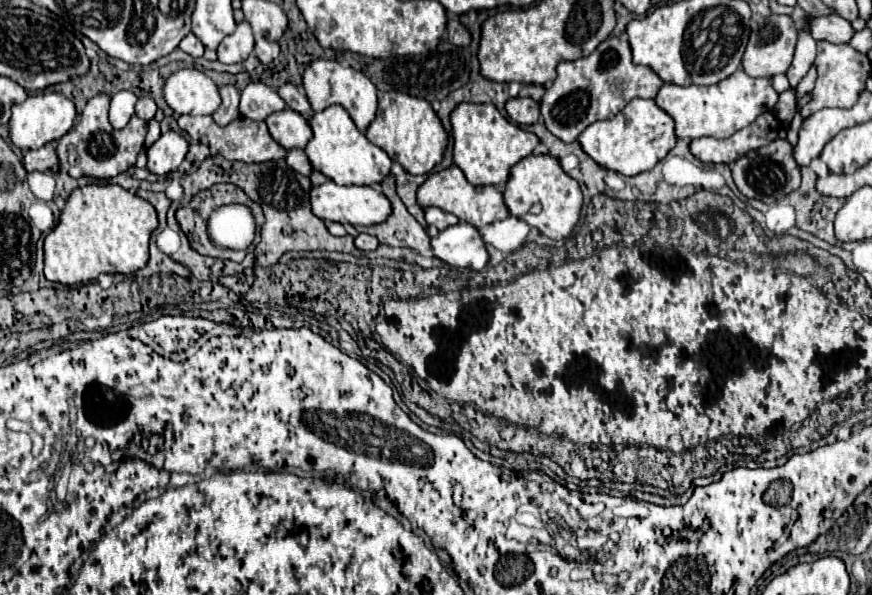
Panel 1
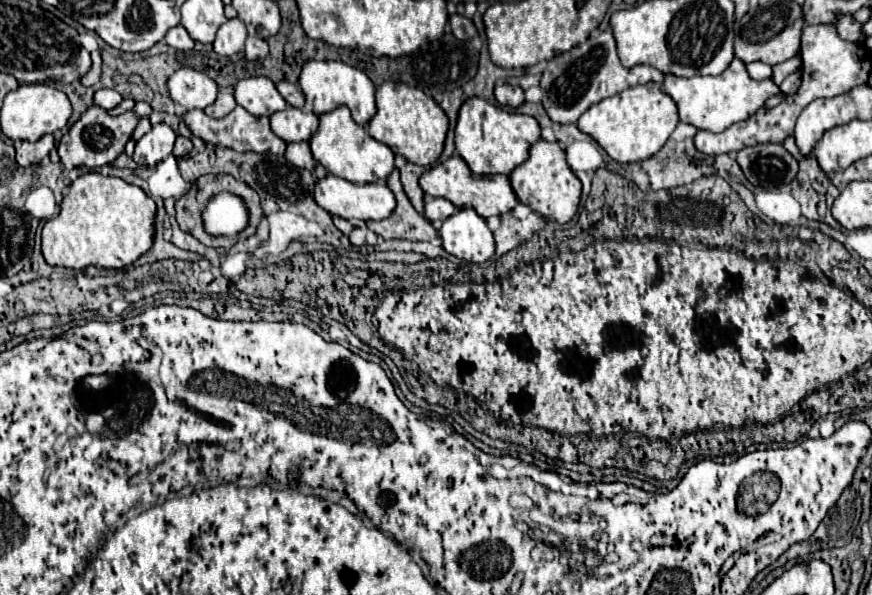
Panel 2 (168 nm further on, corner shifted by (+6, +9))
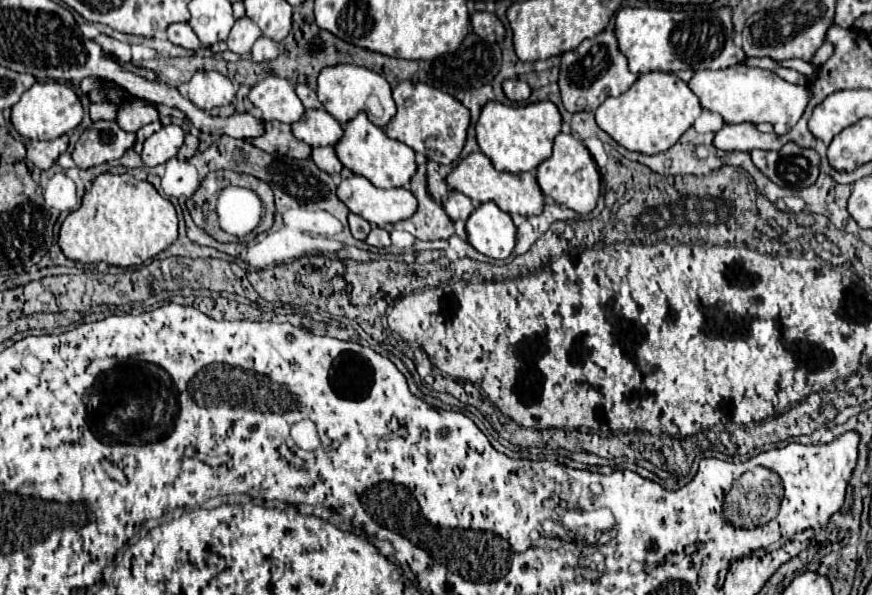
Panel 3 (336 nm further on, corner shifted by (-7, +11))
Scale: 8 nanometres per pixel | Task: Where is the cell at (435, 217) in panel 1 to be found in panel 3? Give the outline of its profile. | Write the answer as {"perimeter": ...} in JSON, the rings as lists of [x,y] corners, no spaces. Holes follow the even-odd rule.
{"perimeter":[[[451,191],[449,197],[443,201],[443,207],[445,207],[445,213],[453,219],[453,221],[467,221],[469,215],[475,211],[471,199],[459,191]]]}

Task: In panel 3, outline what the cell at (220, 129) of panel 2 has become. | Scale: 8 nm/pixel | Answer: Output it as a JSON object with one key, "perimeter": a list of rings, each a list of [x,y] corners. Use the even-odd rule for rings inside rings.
{"perimeter":[[[265,121],[265,135],[257,139],[247,139],[247,141],[263,149],[265,153],[277,153],[291,159],[299,159],[299,161],[311,157],[311,147],[295,139],[291,133],[291,127],[279,121]]]}

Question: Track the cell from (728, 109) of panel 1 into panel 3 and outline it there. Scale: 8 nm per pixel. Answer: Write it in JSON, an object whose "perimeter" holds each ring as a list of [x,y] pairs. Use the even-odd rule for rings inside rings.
{"perimeter":[[[733,65],[717,71],[697,71],[689,81],[689,87],[699,97],[701,107],[719,113],[725,123],[771,123],[779,135],[789,133],[789,129],[801,119],[811,95],[809,85],[793,85],[777,77],[773,71],[745,65]]]}

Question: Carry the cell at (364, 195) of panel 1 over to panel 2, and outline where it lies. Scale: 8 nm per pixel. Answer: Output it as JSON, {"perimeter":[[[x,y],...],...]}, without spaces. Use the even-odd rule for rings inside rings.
{"perimeter":[[[328,175],[316,183],[314,199],[322,209],[326,209],[332,215],[338,215],[344,219],[362,219],[362,221],[386,219],[396,207],[396,199],[384,181],[382,183],[376,181],[376,183],[356,185],[356,183],[350,183],[346,179],[334,177],[334,175]]]}

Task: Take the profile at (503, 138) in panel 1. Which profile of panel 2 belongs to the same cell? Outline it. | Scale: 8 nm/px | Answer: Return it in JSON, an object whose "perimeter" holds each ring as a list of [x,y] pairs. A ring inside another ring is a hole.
{"perimeter":[[[470,97],[458,111],[454,143],[458,155],[468,163],[476,175],[510,175],[514,167],[528,159],[528,149],[540,139],[540,125],[534,117],[510,113],[502,107],[490,105],[486,99]]]}

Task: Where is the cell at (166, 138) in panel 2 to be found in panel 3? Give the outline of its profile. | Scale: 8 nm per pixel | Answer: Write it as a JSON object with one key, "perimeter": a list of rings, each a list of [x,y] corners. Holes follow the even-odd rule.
{"perimeter":[[[177,125],[161,127],[157,133],[153,133],[145,143],[141,151],[141,161],[145,167],[155,167],[161,163],[167,163],[171,157],[177,155],[179,147],[183,145],[183,129]]]}

